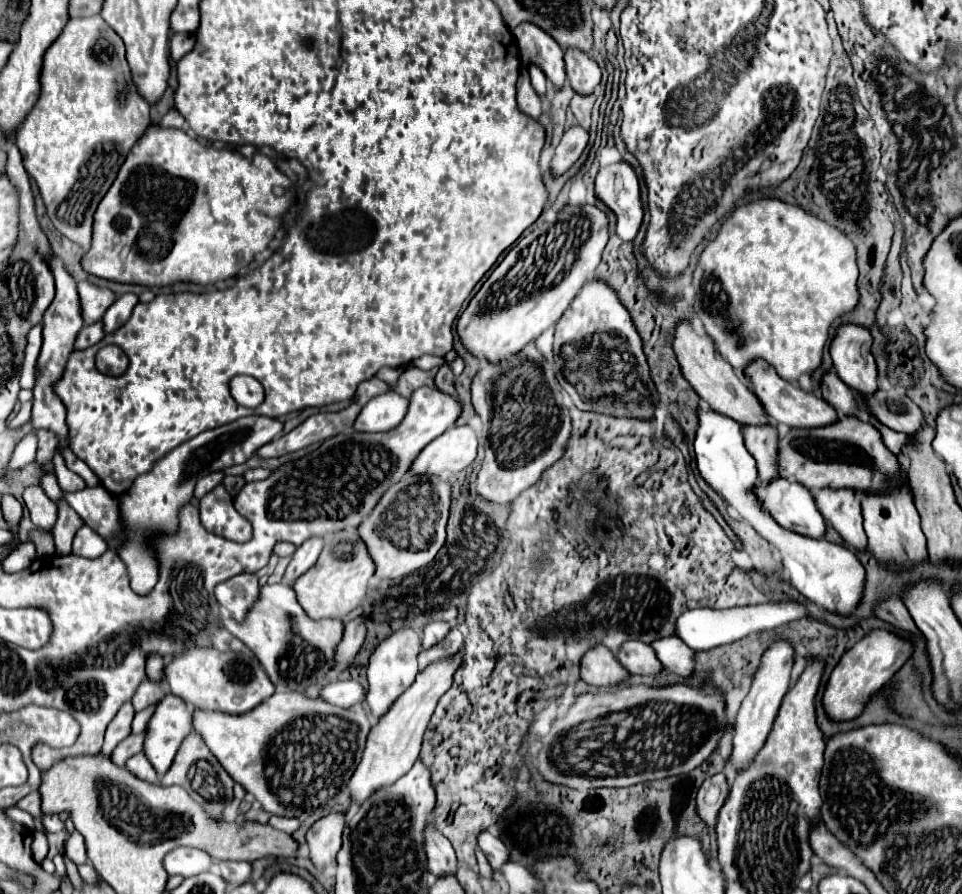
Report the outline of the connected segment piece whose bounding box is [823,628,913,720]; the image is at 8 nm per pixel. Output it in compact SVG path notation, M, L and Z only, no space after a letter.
M883 628L871 630L867 636L863 636L853 648L849 648L841 656L839 664L831 672L831 678L827 682L827 690L823 696L825 712L833 720L857 718L863 712L869 696L877 692L883 684L887 684L895 676L895 672L911 658L911 654L913 654L913 646L909 640Z

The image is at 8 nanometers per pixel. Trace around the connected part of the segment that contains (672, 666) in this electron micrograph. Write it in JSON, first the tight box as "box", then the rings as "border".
{"box":[651,636,695,678],"border":[[[665,636],[665,638],[657,638],[653,640],[651,648],[657,652],[657,658],[661,660],[661,664],[669,670],[675,672],[683,678],[691,676],[693,672],[693,656],[695,652],[691,648],[687,648],[677,636]]]}

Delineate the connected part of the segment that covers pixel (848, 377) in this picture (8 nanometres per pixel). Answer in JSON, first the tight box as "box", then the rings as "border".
{"box":[829,324,877,396],"border":[[[843,324],[837,328],[829,354],[837,376],[851,388],[869,396],[877,390],[877,366],[869,352],[871,334],[863,326]]]}

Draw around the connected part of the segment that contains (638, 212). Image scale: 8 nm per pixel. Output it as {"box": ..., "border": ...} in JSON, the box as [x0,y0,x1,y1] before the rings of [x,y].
{"box":[595,160,643,242],"border":[[[623,160],[601,166],[595,178],[595,192],[615,212],[619,238],[633,242],[643,222],[641,190],[635,168]]]}

